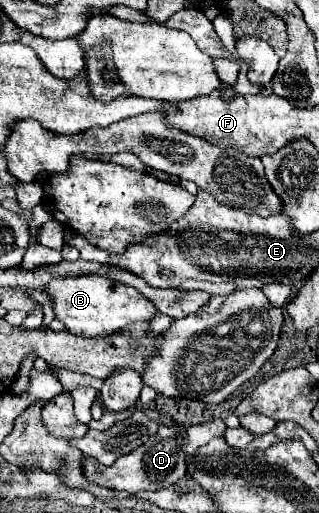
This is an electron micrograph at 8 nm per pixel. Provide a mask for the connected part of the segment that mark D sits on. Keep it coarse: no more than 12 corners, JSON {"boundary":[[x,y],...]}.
{"boundary":[[167,425],[111,467],[83,459],[87,481],[165,489],[187,473],[185,433]]}

